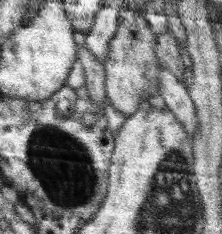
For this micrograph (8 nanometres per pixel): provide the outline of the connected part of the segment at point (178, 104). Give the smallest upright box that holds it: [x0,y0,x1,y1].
[160,70,200,138]

